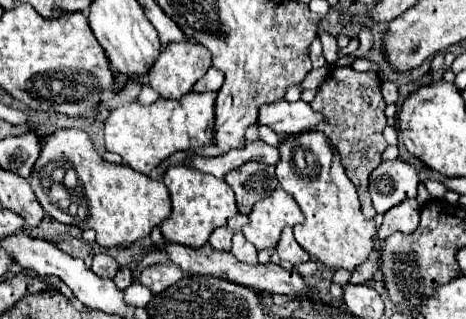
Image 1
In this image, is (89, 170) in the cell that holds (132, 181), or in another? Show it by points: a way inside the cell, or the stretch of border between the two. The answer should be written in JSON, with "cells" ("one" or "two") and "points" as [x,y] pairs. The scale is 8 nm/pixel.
{"cells":"one","points":[[111,175]]}

